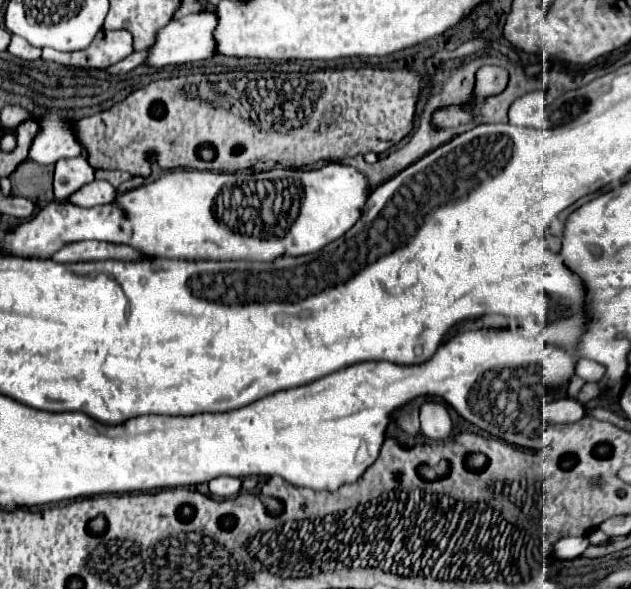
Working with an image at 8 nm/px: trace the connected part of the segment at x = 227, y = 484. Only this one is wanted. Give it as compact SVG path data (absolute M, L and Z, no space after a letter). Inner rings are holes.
M221 476L221 478L215 478L209 482L209 490L211 490L211 494L215 494L219 498L235 498L241 490L241 480Z

